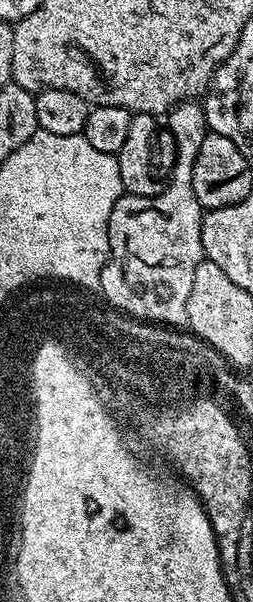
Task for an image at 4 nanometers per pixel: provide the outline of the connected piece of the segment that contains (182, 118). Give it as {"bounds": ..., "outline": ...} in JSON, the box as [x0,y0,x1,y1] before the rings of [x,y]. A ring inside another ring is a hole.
{"bounds":[101,99,208,326],"outline":[[[198,99],[184,100],[166,113],[165,124],[175,135],[175,169],[171,181],[155,196],[119,197],[113,214],[109,214],[109,246],[111,256],[101,274],[101,295],[114,308],[139,321],[160,326],[187,323],[189,290],[193,290],[193,274],[205,259],[201,246],[203,207],[193,194],[193,162],[197,150],[208,134],[207,119]]]}

